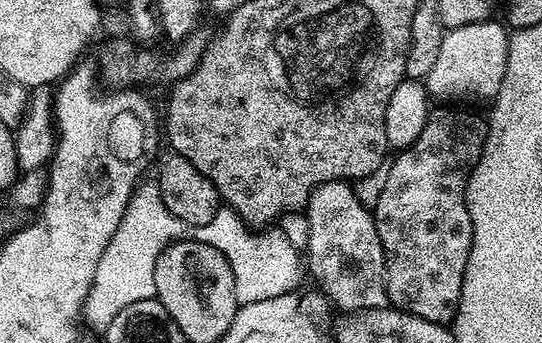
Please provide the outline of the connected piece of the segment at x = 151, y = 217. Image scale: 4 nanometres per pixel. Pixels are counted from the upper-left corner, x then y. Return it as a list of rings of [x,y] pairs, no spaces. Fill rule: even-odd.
[[[142,182],[133,192],[127,205],[127,213],[115,231],[115,237],[107,245],[103,257],[99,257],[99,269],[95,269],[95,281],[89,290],[85,302],[84,318],[93,323],[108,325],[127,305],[135,305],[135,301],[147,301],[156,296],[155,265],[162,251],[170,243],[182,238],[183,224],[169,211],[157,211],[156,182]]]

